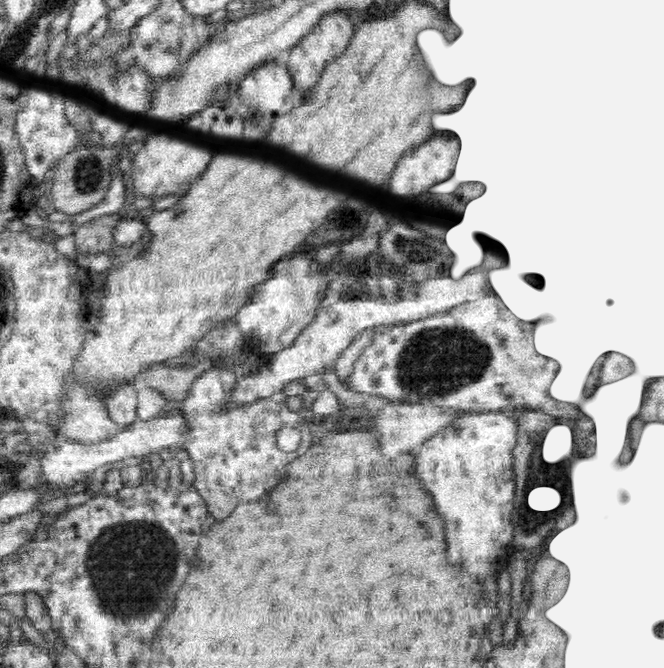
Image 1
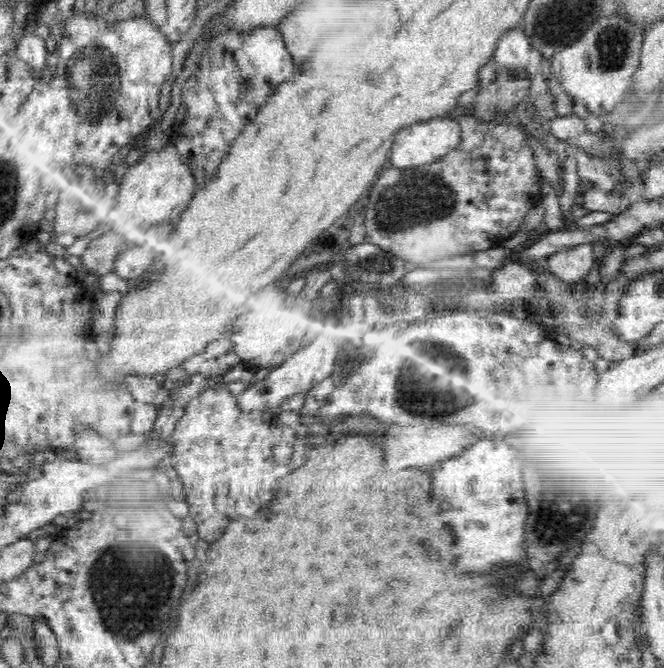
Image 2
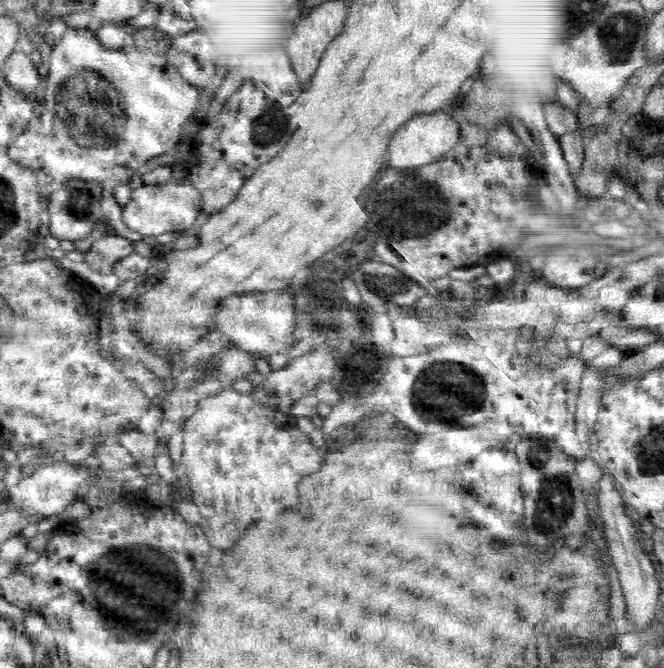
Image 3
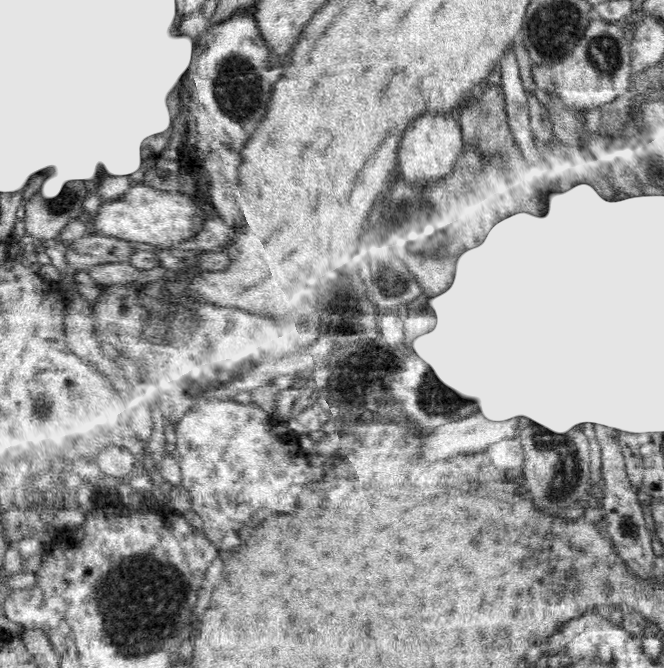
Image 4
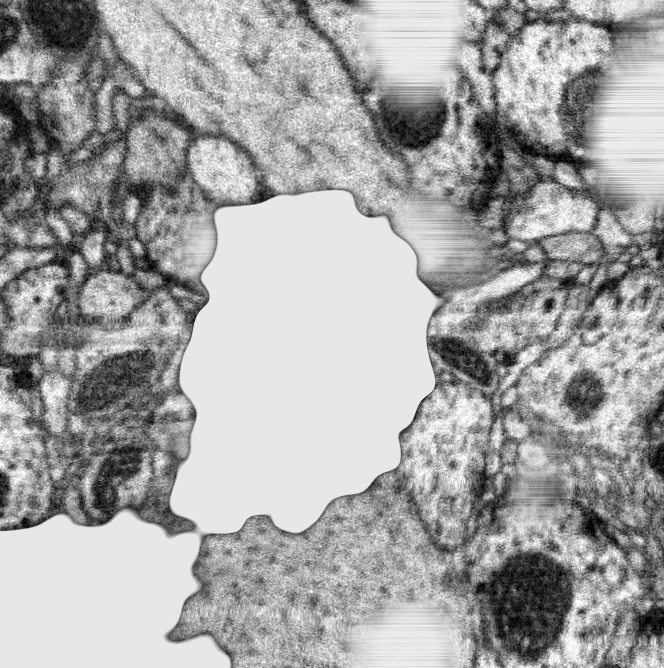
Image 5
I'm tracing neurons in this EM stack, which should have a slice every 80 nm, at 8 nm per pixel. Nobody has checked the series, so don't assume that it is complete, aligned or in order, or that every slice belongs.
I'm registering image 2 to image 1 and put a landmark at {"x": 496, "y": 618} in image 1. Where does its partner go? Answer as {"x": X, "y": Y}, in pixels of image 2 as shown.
{"x": 504, "y": 633}

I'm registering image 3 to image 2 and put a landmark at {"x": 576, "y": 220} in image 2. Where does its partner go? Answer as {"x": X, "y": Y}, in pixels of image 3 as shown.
{"x": 581, "y": 226}

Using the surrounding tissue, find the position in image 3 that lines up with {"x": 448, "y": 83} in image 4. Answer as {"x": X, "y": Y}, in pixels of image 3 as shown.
{"x": 437, "y": 89}

